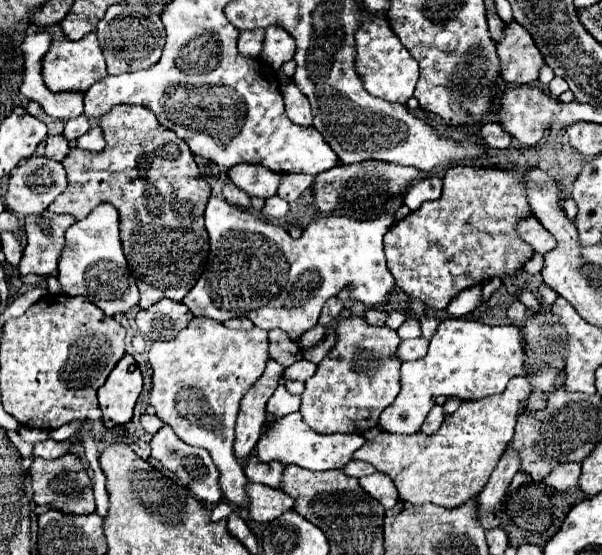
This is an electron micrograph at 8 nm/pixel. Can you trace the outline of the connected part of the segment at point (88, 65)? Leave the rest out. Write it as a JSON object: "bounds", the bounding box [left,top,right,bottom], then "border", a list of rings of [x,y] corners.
{"bounds":[42,24,108,92],"border":[[[52,24],[44,30],[52,34],[50,50],[44,54],[44,62],[42,62],[42,78],[50,92],[86,92],[94,82],[102,80],[108,74],[102,48],[94,32],[78,42],[72,42],[64,36],[60,24]]]}

